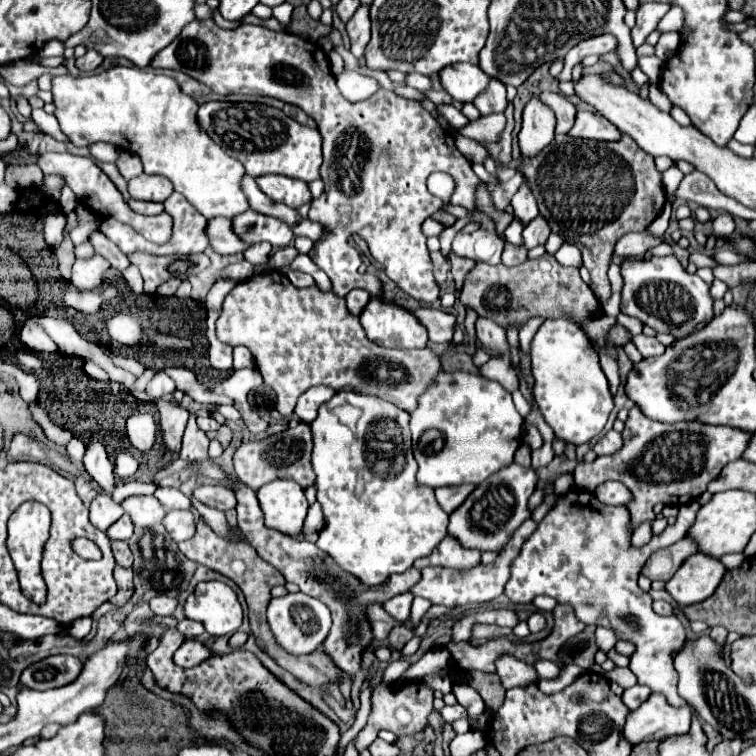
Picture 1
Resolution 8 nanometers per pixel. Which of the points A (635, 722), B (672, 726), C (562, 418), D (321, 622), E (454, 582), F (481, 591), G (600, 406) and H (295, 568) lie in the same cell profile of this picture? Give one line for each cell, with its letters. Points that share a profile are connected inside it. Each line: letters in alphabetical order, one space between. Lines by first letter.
A B
C G
D
E F
H

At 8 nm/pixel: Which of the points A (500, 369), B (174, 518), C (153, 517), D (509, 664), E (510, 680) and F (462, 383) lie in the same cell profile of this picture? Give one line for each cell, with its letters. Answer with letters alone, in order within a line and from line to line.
A
B
C
D E
F

